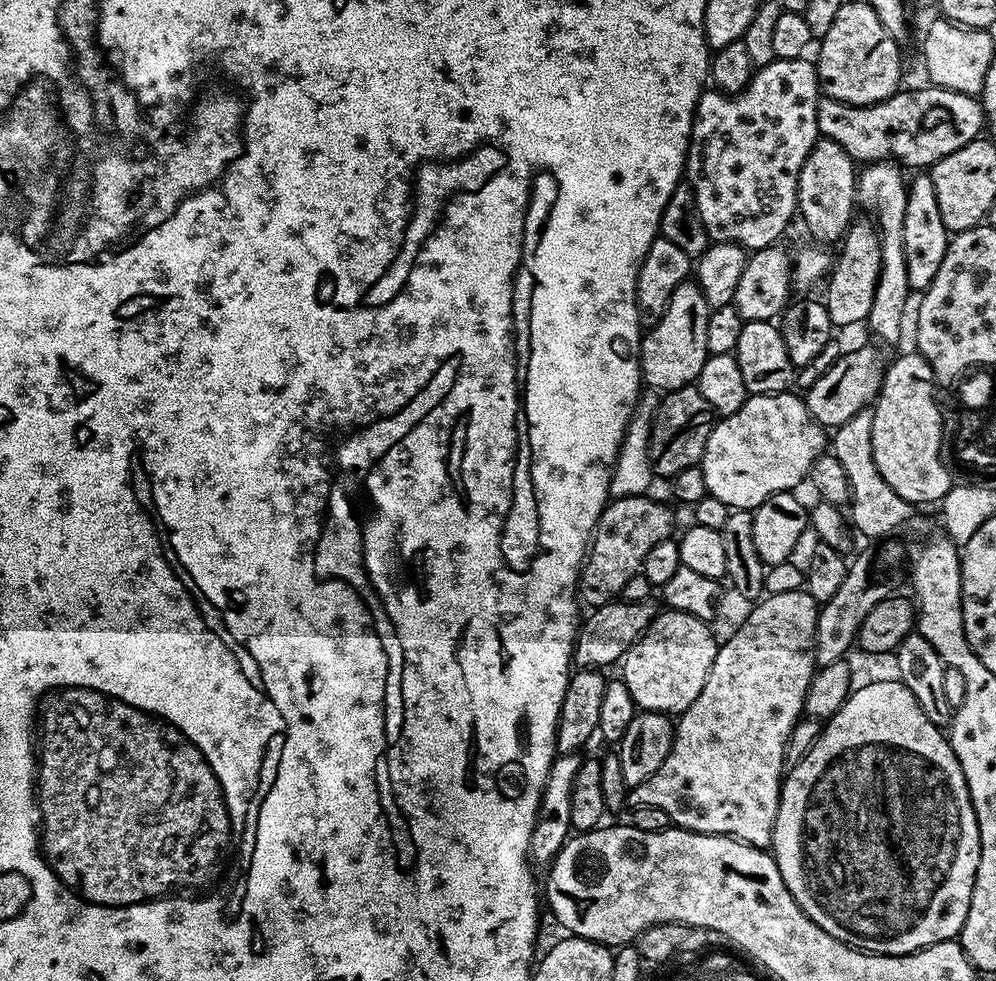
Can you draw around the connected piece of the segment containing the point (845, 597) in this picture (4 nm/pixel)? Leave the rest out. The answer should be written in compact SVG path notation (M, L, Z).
M864 558L851 563L846 578L842 580L834 598L825 601L816 617L815 626L815 660L817 667L839 663L850 646L855 645L855 638L860 632L862 619L874 610L874 606L888 595L887 589L882 589L879 578L870 570Z

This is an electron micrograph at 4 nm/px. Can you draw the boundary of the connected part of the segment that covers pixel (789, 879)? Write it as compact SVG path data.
M899 680L874 682L873 685L853 691L843 706L823 725L819 738L806 758L793 766L782 780L770 852L782 874L784 885L796 899L796 905L822 930L832 932L841 928L844 932L865 936L868 940L881 940L888 947L885 949L899 949L901 953L915 952L917 948L959 937L970 910L970 898L980 861L980 827L963 778L960 763L947 735L934 722L930 722L926 714L922 714L914 694L910 694L905 684Z

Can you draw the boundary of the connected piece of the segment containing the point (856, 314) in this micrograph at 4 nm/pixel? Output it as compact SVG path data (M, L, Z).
M871 219L859 220L848 225L848 231L844 233L844 239L839 245L840 257L838 255L835 257L826 280L826 285L828 284L826 305L829 320L834 326L863 325L870 314L870 306L874 302L874 290L878 286L880 233L876 231Z

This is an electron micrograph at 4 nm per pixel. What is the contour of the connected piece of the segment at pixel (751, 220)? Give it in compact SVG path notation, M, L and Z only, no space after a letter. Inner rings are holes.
M806 59L771 60L766 67L755 69L749 84L736 95L719 90L700 93L692 116L684 171L686 183L694 190L698 218L706 226L709 241L741 244L746 250L771 248L787 230L792 216L794 220L797 215L798 178L810 150L821 139L816 115L822 89L815 63Z

